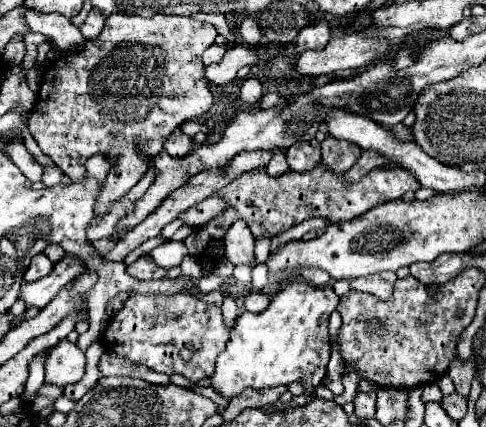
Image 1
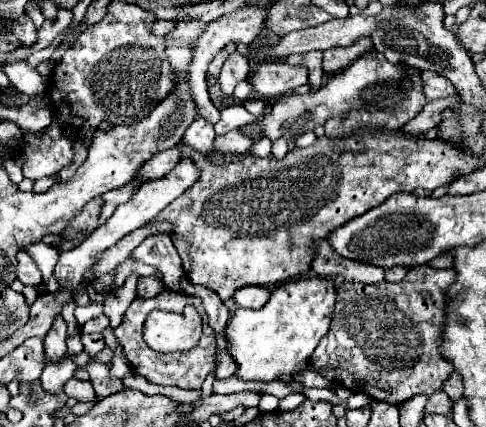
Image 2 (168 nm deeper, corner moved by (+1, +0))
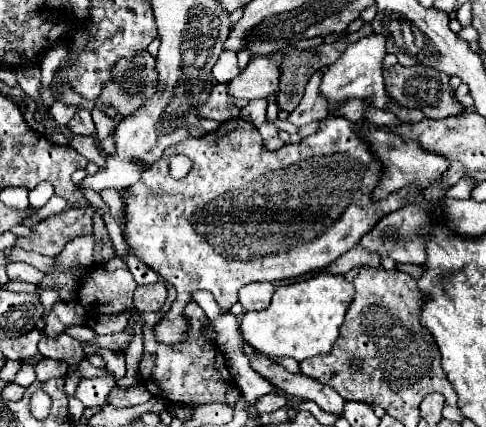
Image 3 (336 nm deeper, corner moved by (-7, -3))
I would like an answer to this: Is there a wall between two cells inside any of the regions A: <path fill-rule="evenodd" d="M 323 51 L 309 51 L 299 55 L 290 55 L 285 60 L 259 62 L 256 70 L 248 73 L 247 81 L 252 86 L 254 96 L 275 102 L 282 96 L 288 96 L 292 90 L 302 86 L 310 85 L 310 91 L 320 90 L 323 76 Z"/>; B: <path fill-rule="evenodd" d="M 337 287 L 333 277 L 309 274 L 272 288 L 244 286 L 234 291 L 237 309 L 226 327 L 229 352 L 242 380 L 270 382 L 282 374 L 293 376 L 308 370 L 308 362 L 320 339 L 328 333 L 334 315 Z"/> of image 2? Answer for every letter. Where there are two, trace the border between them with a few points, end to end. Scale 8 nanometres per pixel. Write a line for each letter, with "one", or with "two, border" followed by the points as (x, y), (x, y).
A: two, border (283, 60), (287, 63), (303, 65), (307, 69), (307, 82)
B: two, border (270, 288), (269, 297), (259, 308), (237, 307)

